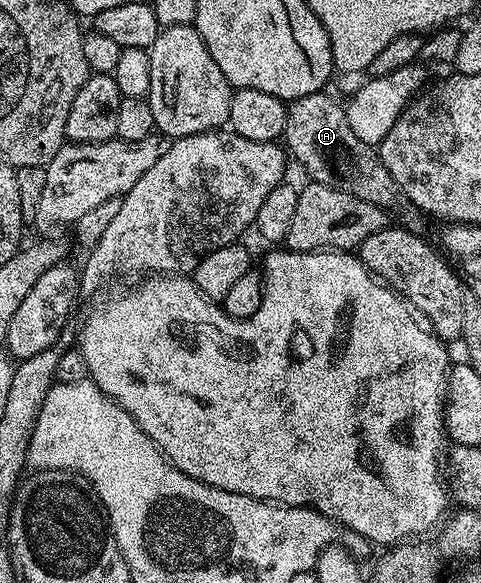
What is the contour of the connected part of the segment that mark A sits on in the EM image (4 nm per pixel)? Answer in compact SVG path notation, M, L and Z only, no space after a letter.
M321 90L306 94L288 104L282 144L291 159L295 163L297 160L309 172L313 181L334 190L345 191L365 202L374 202L374 206L385 210L403 205L404 194L394 178L390 178L390 170L386 170L377 149L358 140L347 122L345 105L331 100L326 93Z

